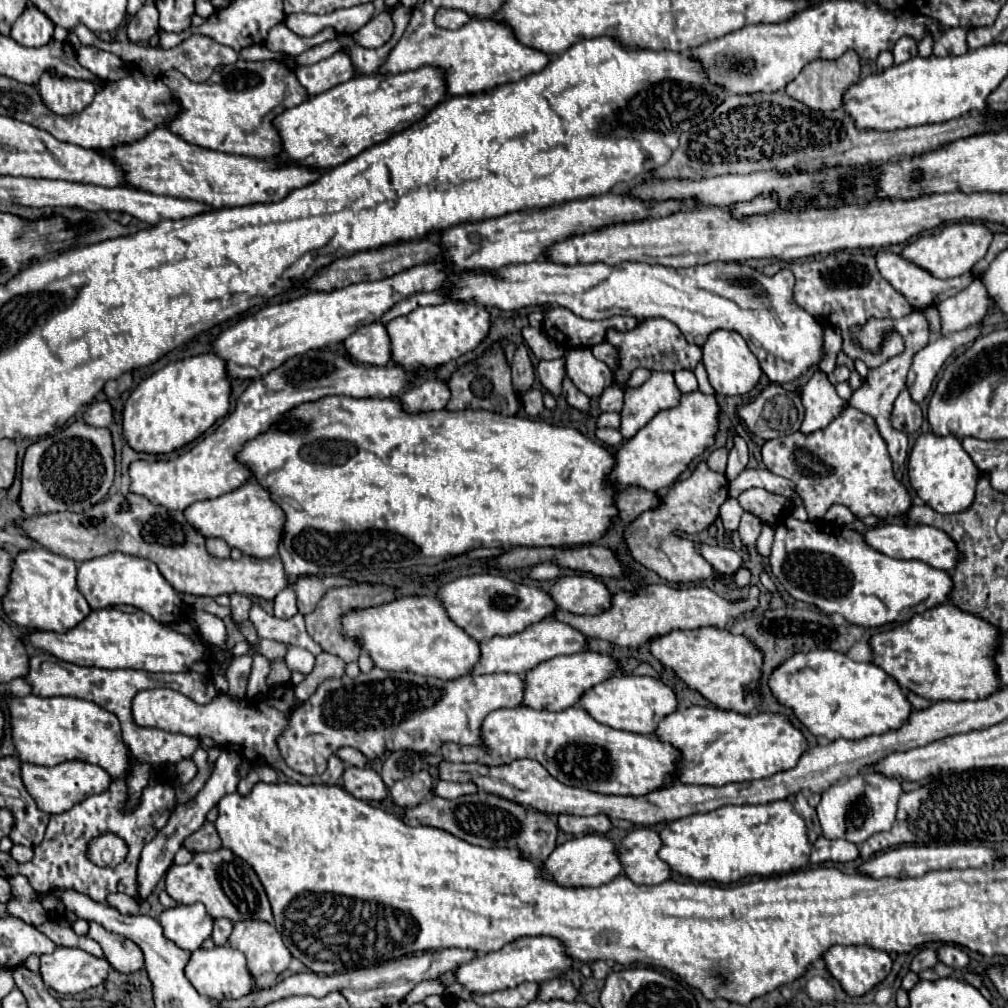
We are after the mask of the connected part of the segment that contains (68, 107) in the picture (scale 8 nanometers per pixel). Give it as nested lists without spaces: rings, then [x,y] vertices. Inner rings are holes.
[[[51,71],[43,73],[39,79],[39,93],[45,105],[59,115],[71,115],[85,109],[95,97],[95,83],[73,79],[73,77],[55,77]]]

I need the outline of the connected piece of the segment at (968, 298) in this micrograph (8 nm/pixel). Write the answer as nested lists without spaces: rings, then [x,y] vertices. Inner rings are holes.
[[[975,277],[975,281],[967,289],[959,291],[957,295],[937,305],[941,317],[941,335],[963,331],[979,323],[987,315],[987,307],[989,307],[987,291],[981,279]]]

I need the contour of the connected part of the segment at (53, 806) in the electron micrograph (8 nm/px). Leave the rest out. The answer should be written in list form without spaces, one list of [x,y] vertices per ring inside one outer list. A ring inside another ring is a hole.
[[[65,761],[55,767],[39,767],[33,763],[21,763],[21,779],[29,795],[45,813],[65,813],[79,801],[107,791],[111,785],[111,777],[107,771],[103,771],[99,765],[91,765],[85,761]]]

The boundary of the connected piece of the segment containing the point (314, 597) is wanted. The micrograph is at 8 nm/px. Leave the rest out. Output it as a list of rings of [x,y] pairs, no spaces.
[[[301,577],[293,589],[297,593],[297,605],[299,605],[299,613],[307,615],[315,609],[315,605],[319,603],[319,599],[325,595],[327,589],[331,587],[341,587],[341,585],[353,585],[351,579],[345,577]]]

